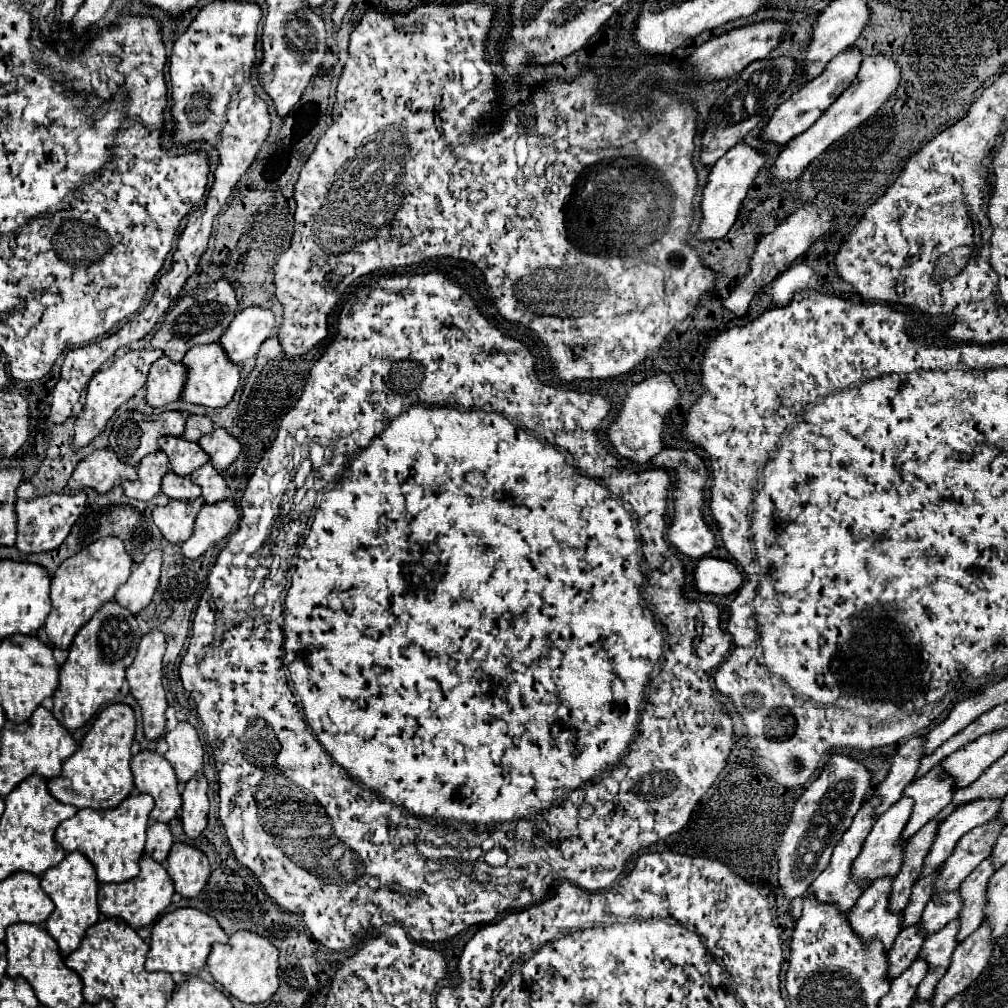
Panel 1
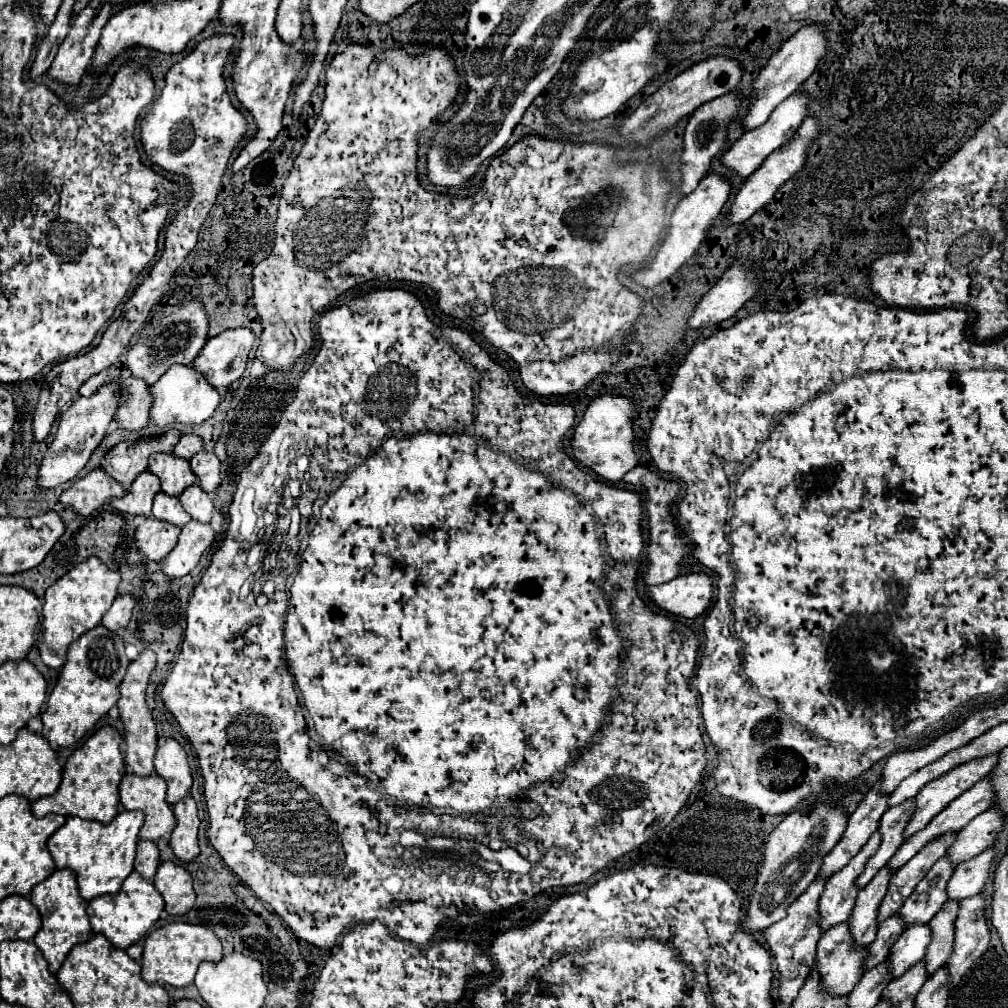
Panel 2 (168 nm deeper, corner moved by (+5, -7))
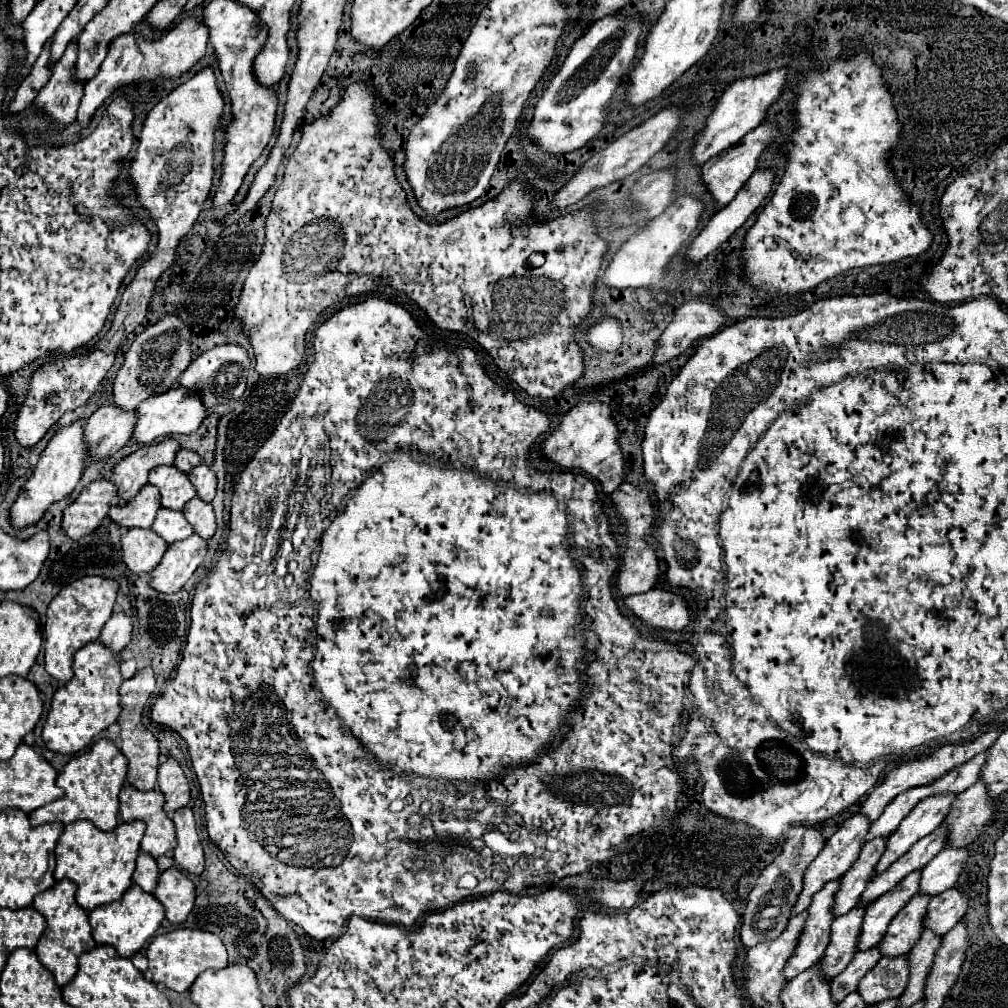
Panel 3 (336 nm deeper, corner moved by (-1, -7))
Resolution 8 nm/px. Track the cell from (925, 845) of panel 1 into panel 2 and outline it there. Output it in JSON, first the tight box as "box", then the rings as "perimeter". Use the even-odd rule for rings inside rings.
{"box":[848,868,890,946],"perimeter":[[[882,868],[872,882],[860,890],[856,898],[856,906],[852,908],[852,914],[848,918],[848,928],[854,940],[854,946],[868,946],[872,938],[876,938],[876,910],[884,898],[884,890],[888,888],[890,882],[890,872]]]}

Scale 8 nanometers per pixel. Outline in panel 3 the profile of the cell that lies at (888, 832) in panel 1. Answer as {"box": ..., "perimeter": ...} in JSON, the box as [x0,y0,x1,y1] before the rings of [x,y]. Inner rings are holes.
{"box":[784,880,840,978],"perimeter":[[[840,880],[826,882],[826,886],[818,894],[814,894],[800,942],[784,970],[786,978],[798,976],[802,970],[812,966],[818,958],[822,958],[830,942],[830,926],[834,922],[832,906],[834,906],[834,894],[838,892],[838,882]]]}

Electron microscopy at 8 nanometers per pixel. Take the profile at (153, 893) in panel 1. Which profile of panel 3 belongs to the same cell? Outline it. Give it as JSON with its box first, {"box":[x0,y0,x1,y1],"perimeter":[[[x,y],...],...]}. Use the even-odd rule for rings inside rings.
{"box":[90,884,164,958],"perimeter":[[[132,884],[126,890],[122,900],[94,908],[90,912],[90,926],[96,944],[112,944],[118,950],[118,954],[126,958],[130,958],[132,954],[140,952],[146,946],[148,938],[154,936],[162,920],[164,920],[164,906],[158,902],[158,898],[154,898],[150,892],[144,892],[136,884]]]}

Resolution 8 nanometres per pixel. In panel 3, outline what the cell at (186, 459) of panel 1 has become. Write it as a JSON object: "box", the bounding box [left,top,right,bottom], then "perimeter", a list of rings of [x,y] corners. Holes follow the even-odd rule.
{"box":[148,466,196,510],"perimeter":[[[158,466],[150,472],[148,478],[162,494],[162,506],[170,510],[182,510],[184,504],[196,496],[194,484],[190,482],[188,474],[182,474],[176,466]]]}

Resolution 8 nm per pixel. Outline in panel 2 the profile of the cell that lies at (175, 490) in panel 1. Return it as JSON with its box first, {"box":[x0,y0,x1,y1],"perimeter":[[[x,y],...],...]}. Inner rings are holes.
{"box":[152,492,192,528],"perimeter":[[[158,492],[154,498],[152,516],[162,522],[168,522],[172,526],[180,526],[180,528],[192,520],[192,518],[188,518],[188,514],[184,514],[184,510],[180,510],[178,498],[168,498],[164,492]]]}

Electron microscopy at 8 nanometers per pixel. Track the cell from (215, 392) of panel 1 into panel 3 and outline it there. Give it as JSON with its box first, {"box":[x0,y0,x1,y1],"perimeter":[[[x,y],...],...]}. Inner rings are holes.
{"box":[134,386,208,444],"perimeter":[[[174,386],[174,390],[168,390],[166,394],[146,398],[146,402],[142,402],[136,410],[138,410],[138,426],[134,430],[134,438],[144,444],[164,440],[172,434],[192,434],[208,416],[208,410],[202,406],[202,398],[198,398],[198,392],[182,390],[182,386]]]}

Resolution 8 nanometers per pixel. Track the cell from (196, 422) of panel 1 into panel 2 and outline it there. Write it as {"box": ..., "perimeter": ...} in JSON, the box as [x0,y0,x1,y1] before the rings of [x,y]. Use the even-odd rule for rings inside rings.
{"box":[174,434,202,460],"perimeter":[[[184,434],[174,448],[174,454],[182,460],[190,460],[198,452],[202,452],[202,442],[196,438],[196,434]]]}

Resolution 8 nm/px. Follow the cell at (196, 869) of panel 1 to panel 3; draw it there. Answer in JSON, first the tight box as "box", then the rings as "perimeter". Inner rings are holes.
{"box":[154,868,196,924],"perimeter":[[[168,868],[160,874],[154,896],[164,904],[166,918],[172,924],[180,924],[188,918],[194,908],[196,886],[178,868]]]}

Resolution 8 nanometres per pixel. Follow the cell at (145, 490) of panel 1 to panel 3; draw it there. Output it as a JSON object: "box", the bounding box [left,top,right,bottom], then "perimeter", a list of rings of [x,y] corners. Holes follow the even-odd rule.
{"box":[108,484,160,528],"perimeter":[[[146,484],[134,496],[132,502],[124,506],[112,506],[108,516],[122,528],[150,528],[158,508],[160,508],[160,494],[156,486]]]}

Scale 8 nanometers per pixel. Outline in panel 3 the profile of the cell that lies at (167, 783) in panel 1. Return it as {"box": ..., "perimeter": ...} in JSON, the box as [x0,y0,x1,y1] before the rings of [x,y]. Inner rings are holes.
{"box":[120,784,176,858],"perimeter":[[[126,784],[120,790],[120,816],[124,822],[142,820],[146,832],[142,838],[142,850],[154,858],[166,854],[166,850],[176,848],[174,822],[164,812],[164,794],[160,790],[136,790]]]}

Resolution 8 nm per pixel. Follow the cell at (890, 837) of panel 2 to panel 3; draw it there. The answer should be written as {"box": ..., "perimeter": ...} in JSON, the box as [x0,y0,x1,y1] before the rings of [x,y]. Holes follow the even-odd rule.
{"box":[832,838,888,916],"perimeter":[[[874,838],[874,840],[866,842],[864,848],[862,848],[862,852],[860,852],[860,858],[842,876],[840,888],[836,892],[834,910],[832,910],[836,916],[846,914],[848,910],[852,910],[858,904],[858,900],[860,900],[866,884],[870,882],[870,878],[876,872],[878,858],[882,858],[882,854],[886,850],[886,842],[888,842],[888,838]]]}

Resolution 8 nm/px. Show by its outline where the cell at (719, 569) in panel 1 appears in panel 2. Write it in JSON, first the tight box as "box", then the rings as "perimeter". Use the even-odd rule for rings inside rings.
{"box":[646,574,712,618],"perimeter":[[[706,574],[678,576],[670,582],[648,586],[646,594],[664,612],[682,618],[696,618],[710,604],[712,580]]]}

